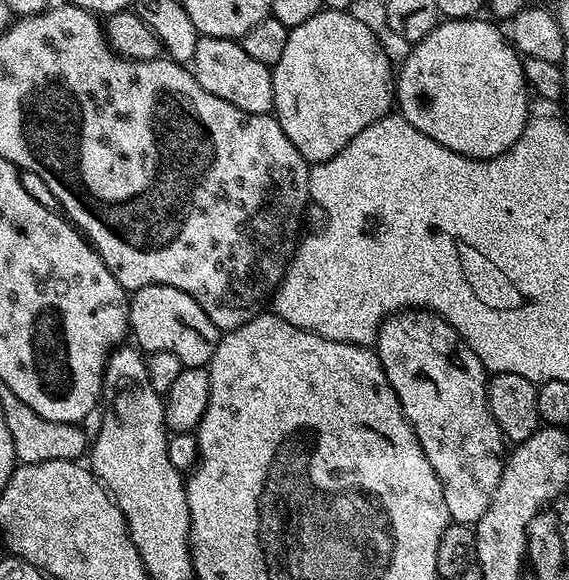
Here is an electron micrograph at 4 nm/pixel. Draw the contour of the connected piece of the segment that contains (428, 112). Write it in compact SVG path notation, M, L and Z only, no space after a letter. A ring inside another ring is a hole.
M467 18L465 20L443 19L439 24L431 30L423 40L417 41L411 47L407 60L404 61L396 72L396 108L406 121L412 126L416 126L416 130L420 130L420 134L428 134L428 138L432 138L432 142L440 142L440 146L448 146L448 150L452 150L461 156L467 156L473 160L491 160L493 156L499 156L504 150L508 150L516 142L516 138L520 138L520 134L524 130L528 113L526 113L526 96L528 97L528 85L526 75L522 69L523 57L517 48L510 43L507 33L497 28L497 23L489 24L483 18Z

